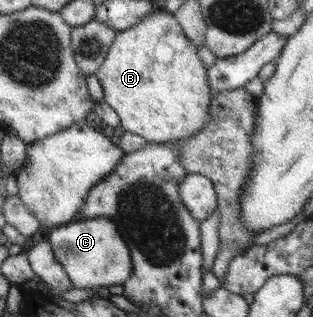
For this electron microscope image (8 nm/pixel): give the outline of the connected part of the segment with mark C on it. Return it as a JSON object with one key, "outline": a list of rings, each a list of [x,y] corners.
{"outline":[[[106,217],[76,219],[48,229],[47,242],[54,259],[60,263],[73,287],[104,292],[110,285],[124,283],[131,275],[128,246],[114,222]]]}

